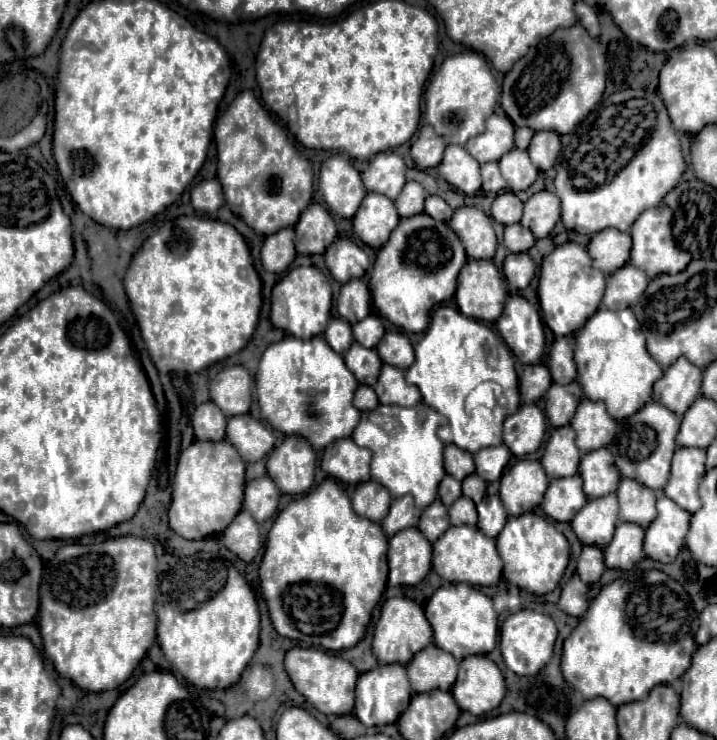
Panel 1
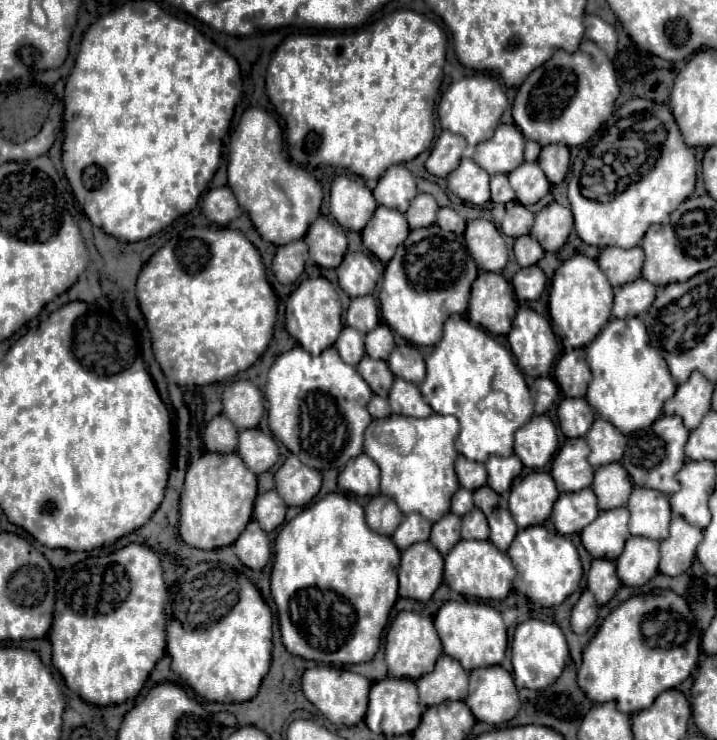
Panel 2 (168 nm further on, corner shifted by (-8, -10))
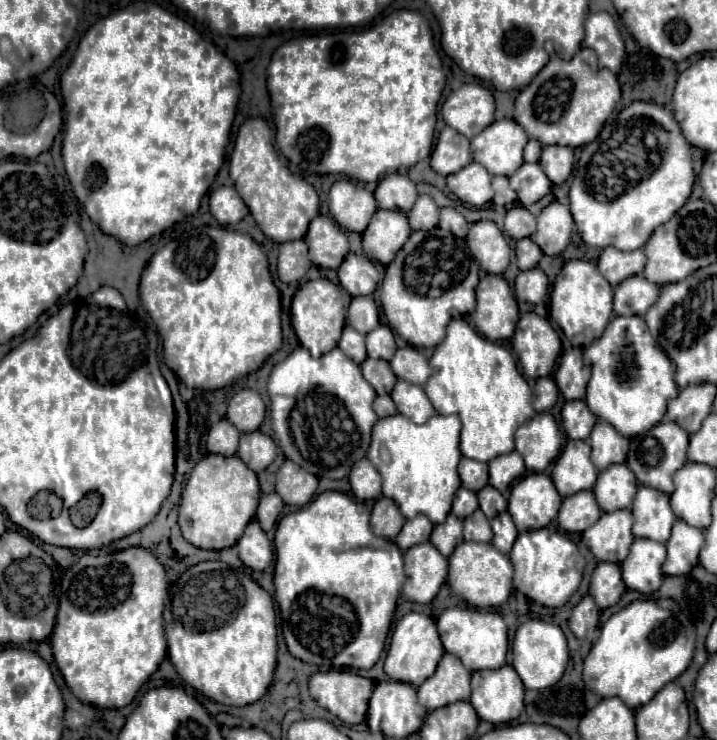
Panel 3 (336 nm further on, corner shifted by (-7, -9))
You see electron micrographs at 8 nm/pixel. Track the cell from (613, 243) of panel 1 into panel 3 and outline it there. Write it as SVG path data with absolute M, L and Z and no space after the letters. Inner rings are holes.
M610 246L610 248L604 248L604 252L598 258L598 270L612 286L618 286L622 280L630 276L642 274L644 264L646 264L644 250L622 252Z

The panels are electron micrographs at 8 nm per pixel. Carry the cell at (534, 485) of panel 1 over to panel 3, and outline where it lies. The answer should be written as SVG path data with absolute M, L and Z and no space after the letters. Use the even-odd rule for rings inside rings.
M526 474L520 478L510 494L508 512L518 532L540 530L548 526L562 504L562 496L554 490L554 482L546 474Z

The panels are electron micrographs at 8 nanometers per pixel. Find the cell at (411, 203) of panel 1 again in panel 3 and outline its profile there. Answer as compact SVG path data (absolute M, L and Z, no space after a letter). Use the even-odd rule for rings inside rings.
M422 194L414 204L414 210L410 210L408 220L412 230L432 230L438 224L438 206L430 196Z

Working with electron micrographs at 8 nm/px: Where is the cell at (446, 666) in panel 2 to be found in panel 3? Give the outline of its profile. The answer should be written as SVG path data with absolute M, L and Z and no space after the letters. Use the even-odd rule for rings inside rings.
M444 654L438 670L422 686L418 686L418 700L430 712L452 702L470 700L470 672L454 654Z

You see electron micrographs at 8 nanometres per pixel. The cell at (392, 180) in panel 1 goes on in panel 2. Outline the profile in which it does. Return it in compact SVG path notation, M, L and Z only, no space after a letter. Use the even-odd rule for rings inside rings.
M403 165L389 167L383 173L383 177L379 179L373 195L375 195L375 199L377 199L379 205L391 207L395 211L405 213L407 207L409 207L409 203L411 203L411 199L417 195L415 177Z

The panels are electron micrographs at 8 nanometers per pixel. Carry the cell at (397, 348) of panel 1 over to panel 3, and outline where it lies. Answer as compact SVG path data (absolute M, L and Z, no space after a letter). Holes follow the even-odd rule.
M414 346L398 348L394 358L390 360L390 366L398 378L412 382L412 384L418 384L418 386L426 384L426 378L430 378L428 360Z

